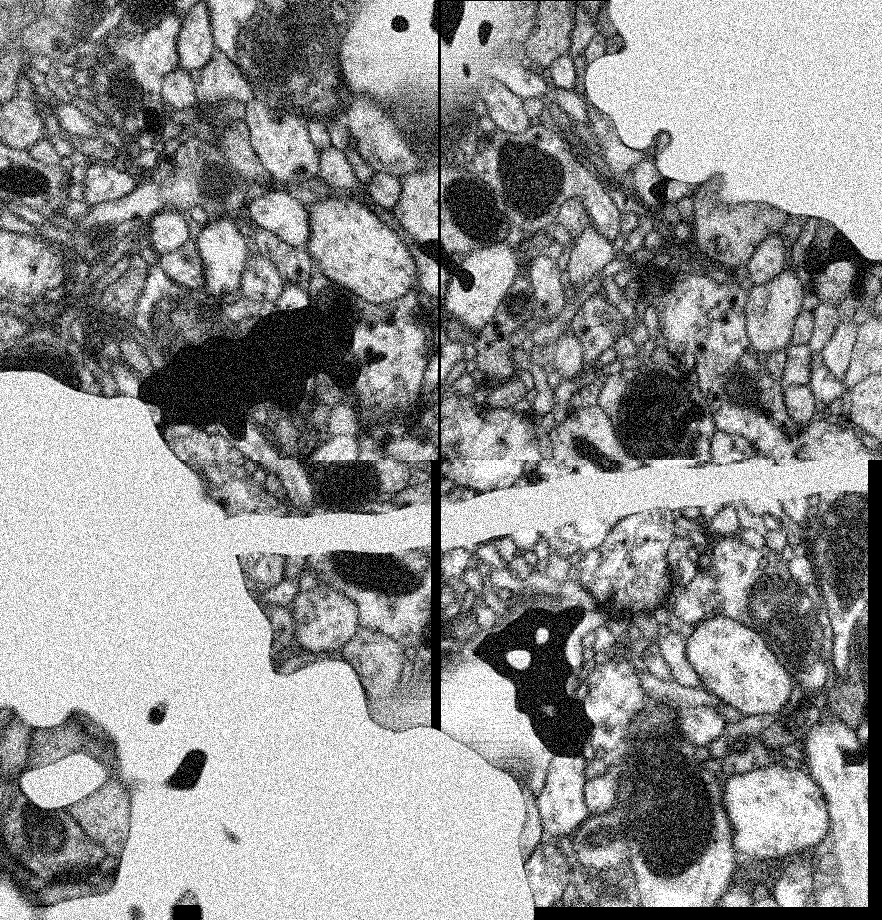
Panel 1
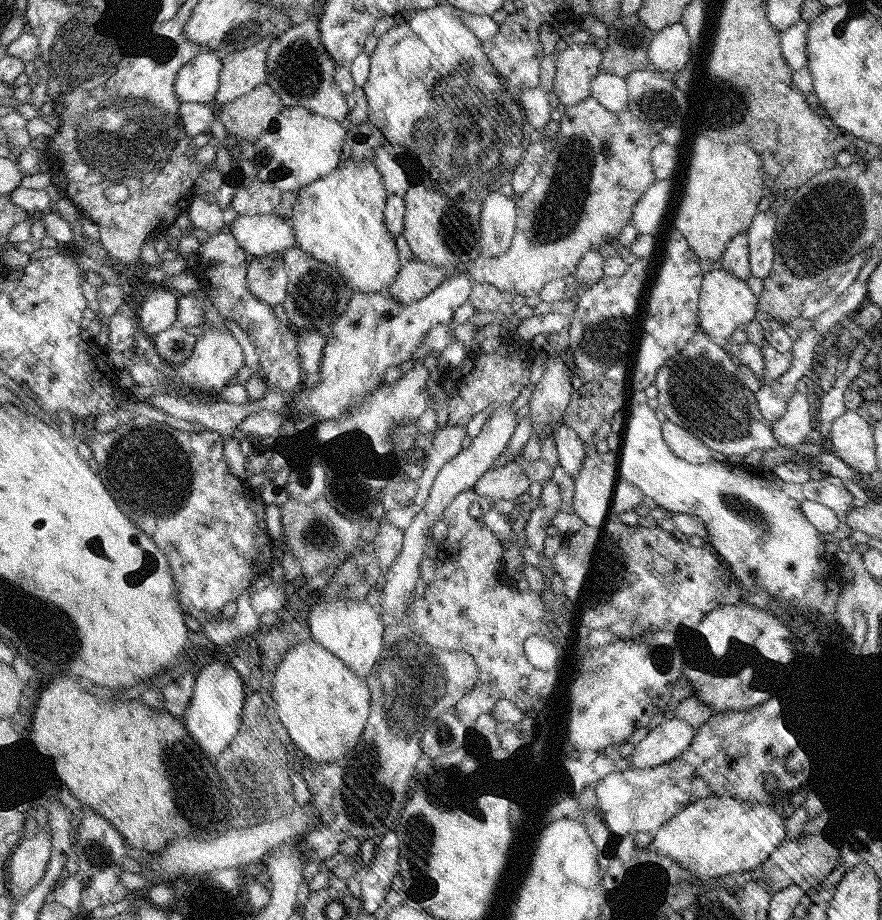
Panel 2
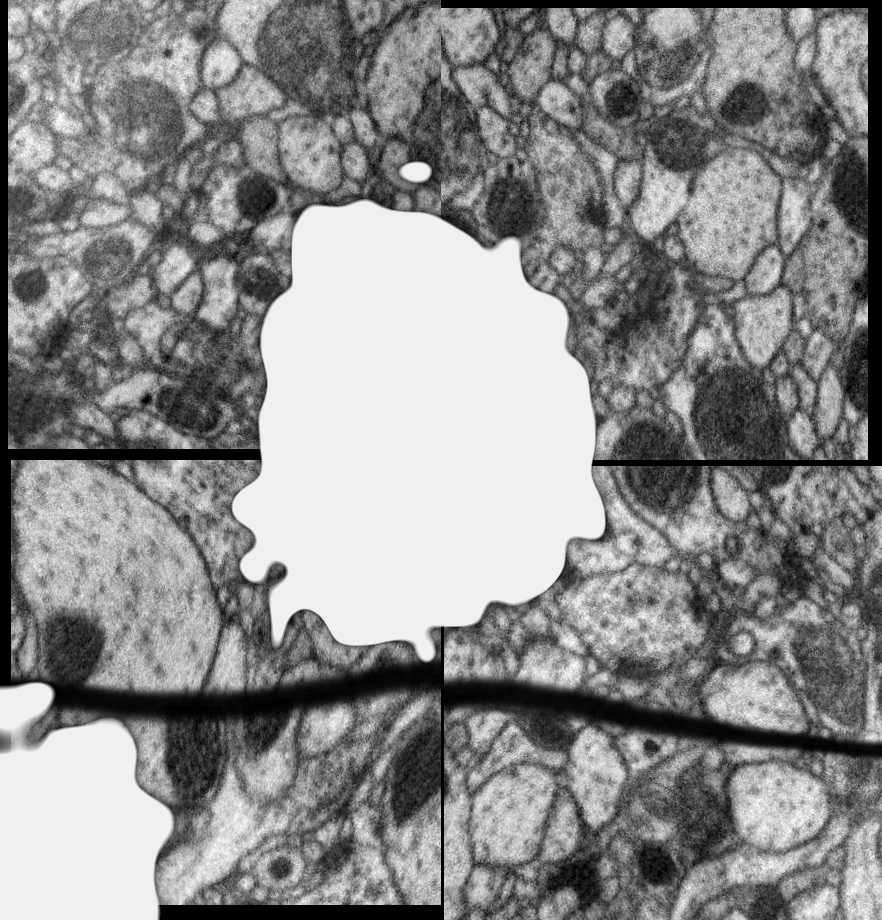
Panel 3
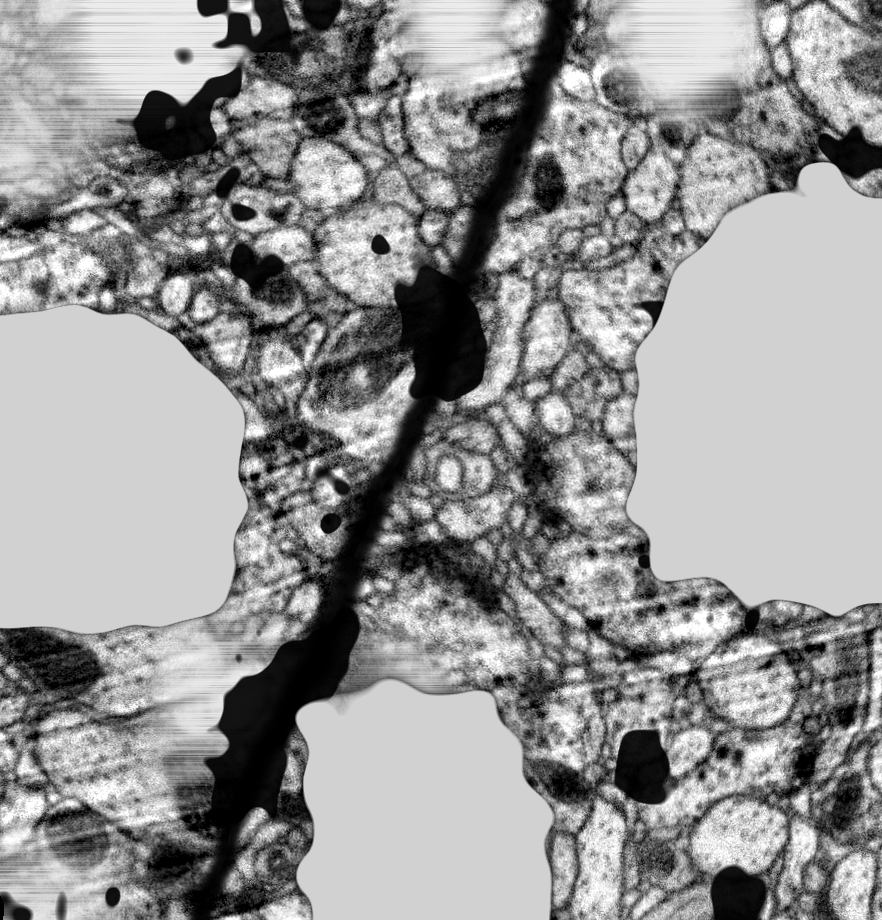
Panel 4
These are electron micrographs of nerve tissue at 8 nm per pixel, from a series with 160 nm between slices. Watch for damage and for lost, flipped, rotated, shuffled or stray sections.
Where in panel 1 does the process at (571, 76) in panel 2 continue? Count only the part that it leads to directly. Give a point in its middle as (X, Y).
(554, 19)

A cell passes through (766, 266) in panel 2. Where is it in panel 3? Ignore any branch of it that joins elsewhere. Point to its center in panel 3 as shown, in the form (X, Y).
(793, 220)

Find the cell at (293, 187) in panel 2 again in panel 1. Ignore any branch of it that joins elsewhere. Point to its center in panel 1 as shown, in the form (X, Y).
(283, 143)

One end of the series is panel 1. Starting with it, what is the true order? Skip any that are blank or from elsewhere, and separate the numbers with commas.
1, 3, 4, 2

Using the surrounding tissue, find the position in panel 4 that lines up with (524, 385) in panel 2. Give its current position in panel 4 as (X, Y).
(500, 370)

